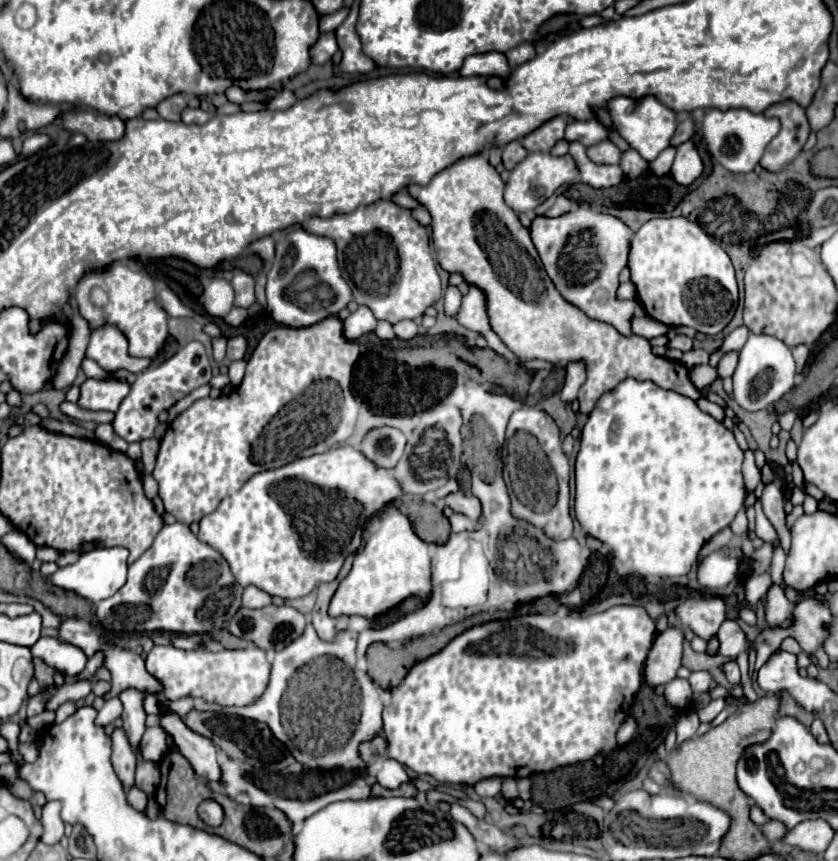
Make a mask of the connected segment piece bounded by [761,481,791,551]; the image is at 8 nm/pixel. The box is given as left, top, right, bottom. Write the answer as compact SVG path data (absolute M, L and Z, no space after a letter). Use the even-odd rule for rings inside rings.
M771 481L771 483L765 483L763 487L763 495L761 495L761 503L763 503L763 513L765 517L771 521L771 525L775 527L775 531L779 533L779 545L789 551L789 545L791 545L791 537L789 537L789 529L785 525L785 497L783 497L783 491L781 487Z

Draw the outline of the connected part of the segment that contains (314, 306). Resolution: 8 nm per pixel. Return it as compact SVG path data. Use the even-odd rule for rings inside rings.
M293 229L277 241L275 261L267 275L267 311L277 323L309 327L329 315L337 315L349 301L351 289L341 277L331 239L307 233L305 229Z

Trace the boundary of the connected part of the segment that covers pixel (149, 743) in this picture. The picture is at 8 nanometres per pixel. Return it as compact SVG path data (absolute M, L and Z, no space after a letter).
M159 725L149 727L141 739L141 753L149 761L161 761L169 753L167 731L163 731Z

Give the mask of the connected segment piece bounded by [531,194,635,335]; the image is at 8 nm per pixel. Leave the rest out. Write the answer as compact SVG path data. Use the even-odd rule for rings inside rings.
M564 194L557 196L554 206L545 215L557 217L535 217L531 225L531 239L539 251L543 267L553 281L555 289L567 299L567 303L579 307L587 317L613 325L619 333L631 335L631 319L633 319L633 301L619 301L619 273L627 265L629 255L629 239L631 229L619 221L617 217L603 215L593 211L589 205L577 204ZM562 214L563 217L558 217Z

